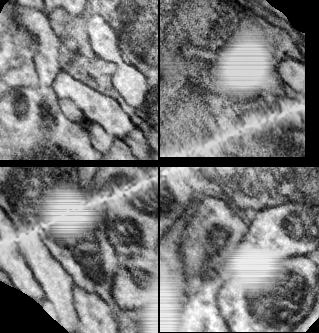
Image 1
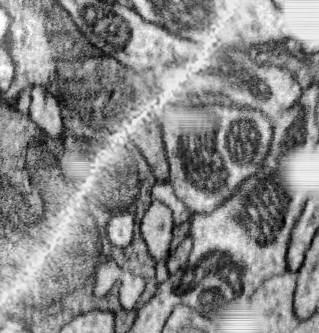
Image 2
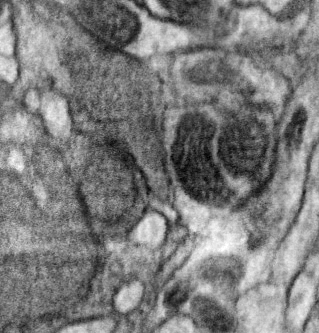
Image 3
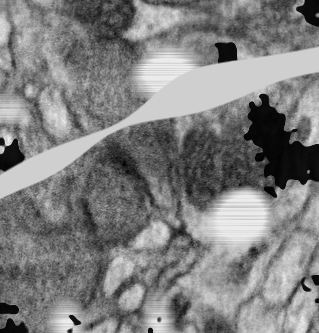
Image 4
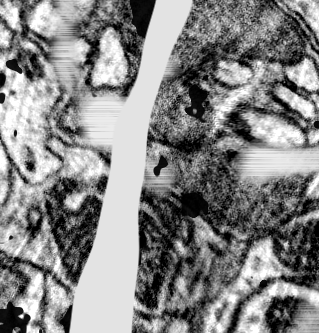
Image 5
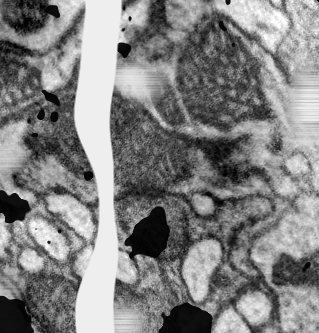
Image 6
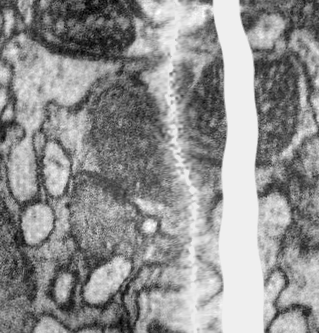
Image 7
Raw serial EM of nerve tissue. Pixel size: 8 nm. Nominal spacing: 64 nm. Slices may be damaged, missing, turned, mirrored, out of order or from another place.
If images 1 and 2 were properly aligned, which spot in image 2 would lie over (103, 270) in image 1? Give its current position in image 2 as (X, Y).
(286, 136)

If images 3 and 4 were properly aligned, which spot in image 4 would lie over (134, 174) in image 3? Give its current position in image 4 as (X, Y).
(137, 181)

